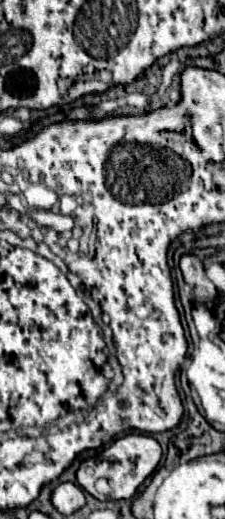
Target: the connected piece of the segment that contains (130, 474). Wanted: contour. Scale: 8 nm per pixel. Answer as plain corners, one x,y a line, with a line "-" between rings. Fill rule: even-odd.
126,434
126,436
118,438
118,440
114,440
108,448
100,450
96,456
82,460
80,466
78,466
76,478
78,478
78,484
86,492
96,496
98,500
108,500
108,498
112,498
112,500
128,500
128,498
134,496
136,488
156,470
160,458
162,458
162,448
152,436
148,436
148,434
-
98,478
106,478
110,482
110,488
112,488
110,496
100,494
96,490
96,480

